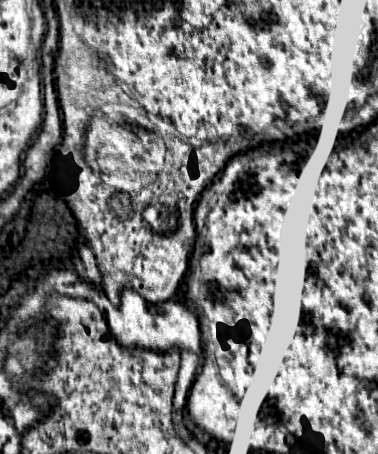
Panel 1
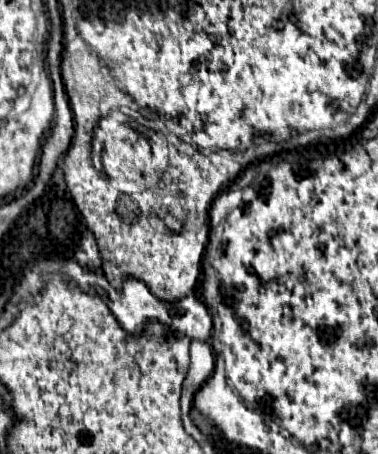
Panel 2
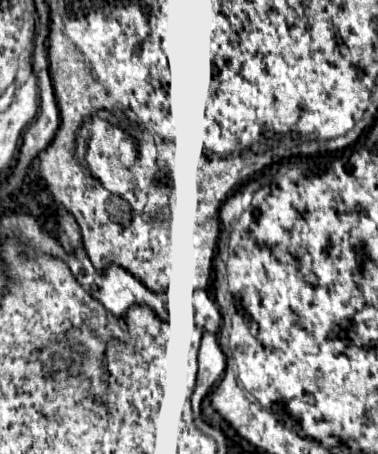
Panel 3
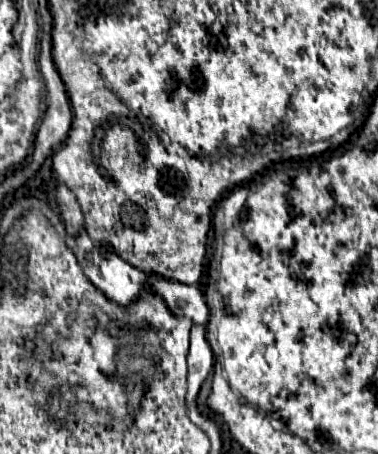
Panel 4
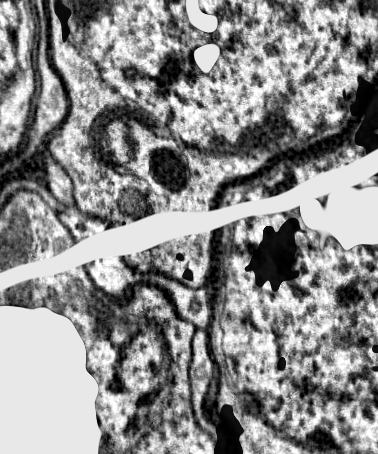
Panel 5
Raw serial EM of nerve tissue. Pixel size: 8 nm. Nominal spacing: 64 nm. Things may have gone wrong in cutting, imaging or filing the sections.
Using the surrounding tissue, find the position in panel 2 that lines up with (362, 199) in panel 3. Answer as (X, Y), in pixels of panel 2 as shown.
(356, 198)

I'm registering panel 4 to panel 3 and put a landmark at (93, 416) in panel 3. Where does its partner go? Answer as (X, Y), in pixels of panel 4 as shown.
(106, 418)

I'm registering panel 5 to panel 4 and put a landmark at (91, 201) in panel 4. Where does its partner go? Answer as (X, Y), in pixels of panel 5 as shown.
(88, 189)

